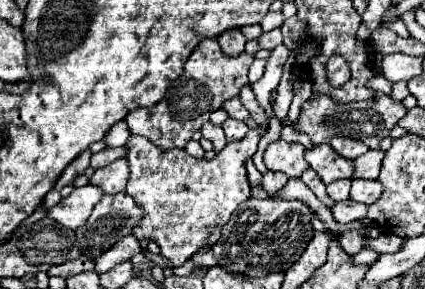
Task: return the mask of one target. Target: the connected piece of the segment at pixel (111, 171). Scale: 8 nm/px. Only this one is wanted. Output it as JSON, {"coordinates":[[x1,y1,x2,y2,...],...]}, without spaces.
{"coordinates":[[117,159,107,167,97,169,89,183,97,185,105,195,115,195,125,189,127,179,129,179,129,165,125,163,125,159]]}

